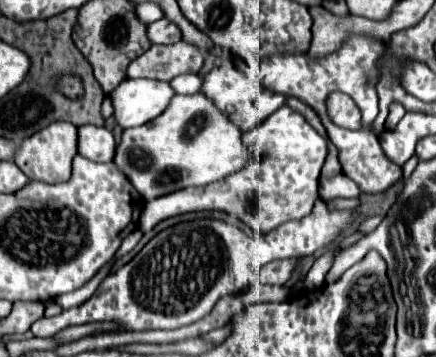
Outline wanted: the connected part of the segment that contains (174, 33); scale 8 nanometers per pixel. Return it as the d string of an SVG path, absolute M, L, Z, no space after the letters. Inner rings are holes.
M162 18L148 26L148 40L152 44L176 44L182 40L182 32L174 22Z

